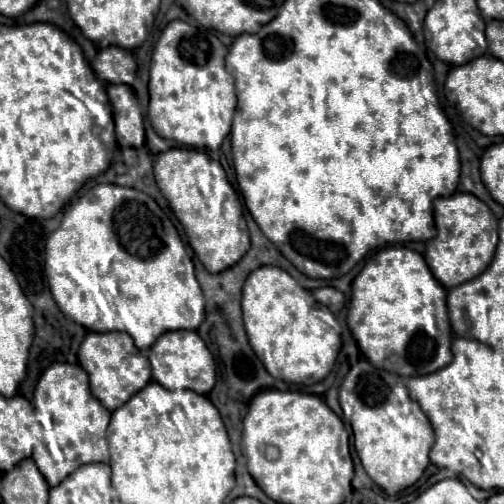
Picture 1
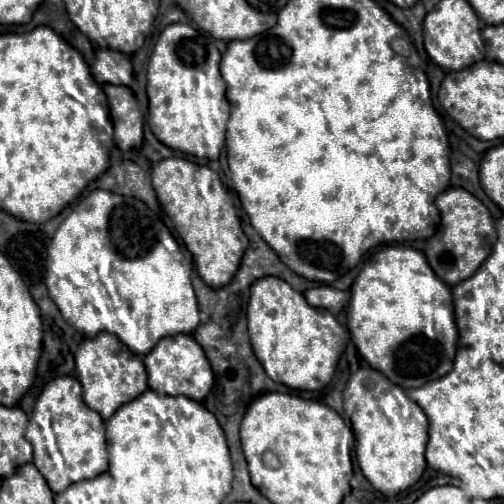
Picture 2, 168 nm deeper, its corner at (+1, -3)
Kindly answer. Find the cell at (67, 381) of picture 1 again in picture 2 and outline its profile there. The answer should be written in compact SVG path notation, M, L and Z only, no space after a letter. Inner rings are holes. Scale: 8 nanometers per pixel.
M64 376L64 378L52 380L38 396L34 410L50 410L52 412L52 430L56 434L56 440L50 436L46 440L46 432L42 432L42 428L30 436L34 454L36 454L34 464L42 472L42 476L48 480L52 492L62 492L78 480L88 480L88 478L94 478L108 470L106 464L109 466L110 454L108 454L106 438L104 438L104 422L106 420L102 422L100 414L90 410L82 402L82 386L76 378ZM42 406L46 406L46 408L42 408ZM42 452L48 452L48 454L42 454ZM64 468L68 468L70 472L62 472Z

